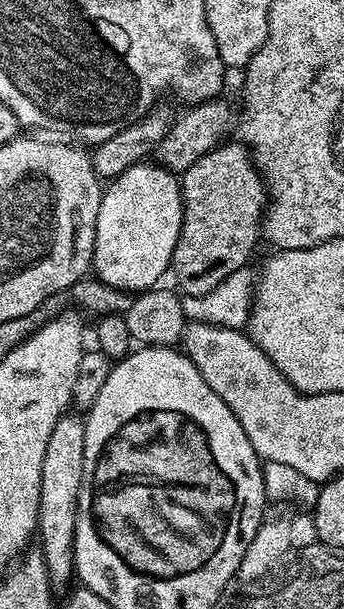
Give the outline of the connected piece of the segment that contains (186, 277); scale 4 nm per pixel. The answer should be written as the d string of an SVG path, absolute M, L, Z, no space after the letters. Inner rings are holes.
M230 142L215 147L180 175L182 224L170 265L183 296L212 293L228 273L251 262L262 239L266 185L249 150L241 142Z

